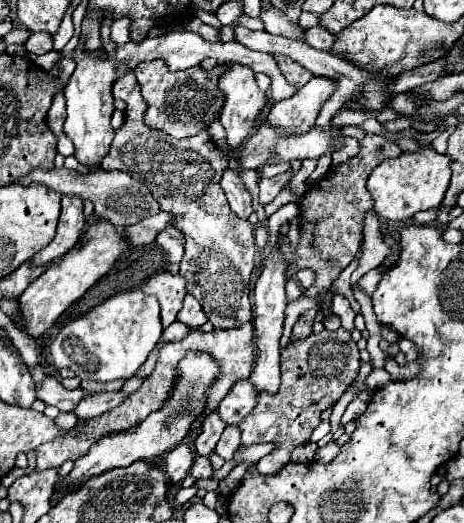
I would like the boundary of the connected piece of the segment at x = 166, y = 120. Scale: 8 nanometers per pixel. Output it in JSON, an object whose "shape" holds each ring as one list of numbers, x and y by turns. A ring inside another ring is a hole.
{"shape":[[154,59,138,65,134,73,142,87,142,97,148,103,144,113,144,123,148,127,164,131,176,139,184,139,208,129,210,123,220,117,224,107,224,93,218,89,218,79,222,73,226,73,224,65,216,65,210,71,198,65,184,71,170,71,162,59]]}

